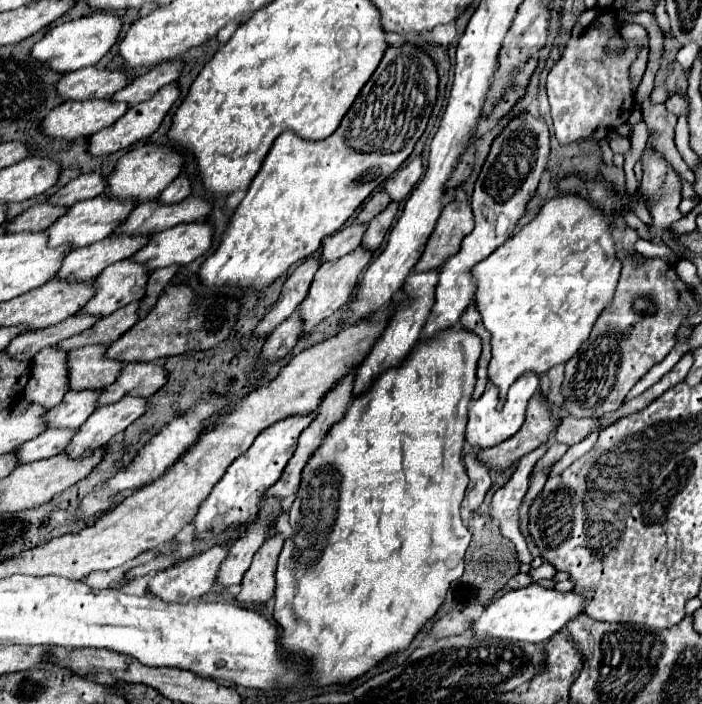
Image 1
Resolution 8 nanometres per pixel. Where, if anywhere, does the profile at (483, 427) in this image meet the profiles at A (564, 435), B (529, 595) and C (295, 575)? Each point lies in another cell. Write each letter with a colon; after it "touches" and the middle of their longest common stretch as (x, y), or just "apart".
A: apart
B: apart
C: touches (466, 423)

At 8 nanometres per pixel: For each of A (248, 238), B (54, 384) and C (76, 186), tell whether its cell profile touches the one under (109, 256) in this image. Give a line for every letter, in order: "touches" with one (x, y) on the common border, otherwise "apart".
A: apart
B: apart
C: apart

